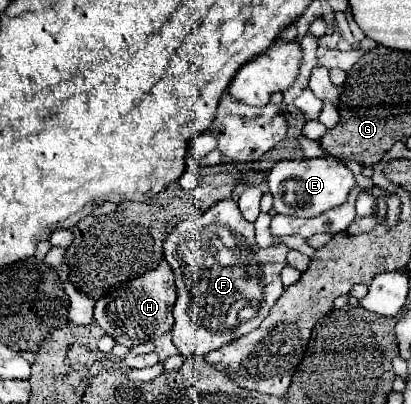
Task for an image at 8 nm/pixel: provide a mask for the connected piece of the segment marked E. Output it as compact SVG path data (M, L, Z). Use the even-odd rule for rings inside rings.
M333 157L323 159L301 159L301 161L279 161L267 177L269 191L273 193L273 209L281 215L295 217L317 217L333 207L339 207L347 201L349 189L353 187L355 177L349 167Z

